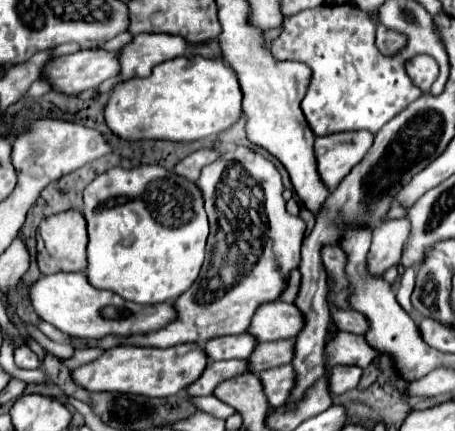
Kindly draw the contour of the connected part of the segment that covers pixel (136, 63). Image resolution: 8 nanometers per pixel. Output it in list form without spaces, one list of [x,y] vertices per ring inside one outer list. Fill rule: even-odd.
[[[140,33],[140,35],[134,35],[132,41],[128,45],[124,45],[120,51],[118,51],[118,61],[120,61],[120,73],[108,81],[104,81],[102,85],[98,87],[99,96],[110,93],[116,85],[120,85],[120,81],[128,81],[132,77],[146,77],[154,65],[162,63],[162,61],[168,61],[168,59],[174,59],[174,57],[192,57],[192,55],[202,55],[202,57],[218,57],[220,55],[220,47],[216,41],[210,41],[208,45],[190,45],[186,43],[182,37],[176,37],[176,35],[148,35],[148,33]]]

